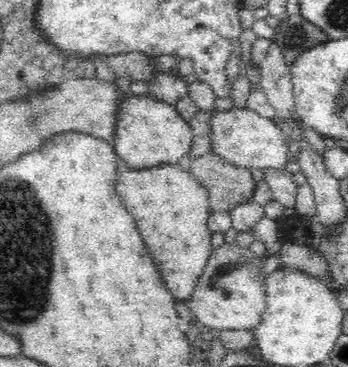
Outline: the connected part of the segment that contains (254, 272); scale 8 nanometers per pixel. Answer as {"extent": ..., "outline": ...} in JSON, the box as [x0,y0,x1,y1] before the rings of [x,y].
{"extent":[186,243,269,335],"outline":[[[226,243],[212,252],[191,298],[186,302],[198,317],[202,329],[220,331],[247,331],[253,335],[263,325],[269,313],[267,300],[268,257],[264,253],[253,252],[250,246]]]}

